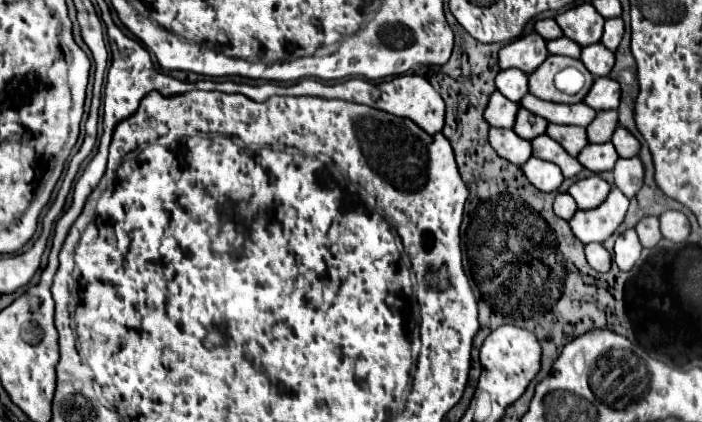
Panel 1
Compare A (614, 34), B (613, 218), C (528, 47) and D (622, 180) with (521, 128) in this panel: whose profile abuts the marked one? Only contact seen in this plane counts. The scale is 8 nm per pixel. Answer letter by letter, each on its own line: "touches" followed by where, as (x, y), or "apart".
A: apart
B: apart
C: apart
D: apart

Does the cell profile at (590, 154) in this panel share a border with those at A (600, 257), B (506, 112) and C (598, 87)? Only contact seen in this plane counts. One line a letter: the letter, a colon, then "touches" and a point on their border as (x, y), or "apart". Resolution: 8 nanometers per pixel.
A: apart
B: apart
C: apart

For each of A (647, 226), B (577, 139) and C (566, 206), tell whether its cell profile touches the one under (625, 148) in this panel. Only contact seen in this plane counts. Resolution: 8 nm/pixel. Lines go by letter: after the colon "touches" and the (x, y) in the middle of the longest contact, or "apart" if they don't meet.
A: apart
B: apart
C: apart

